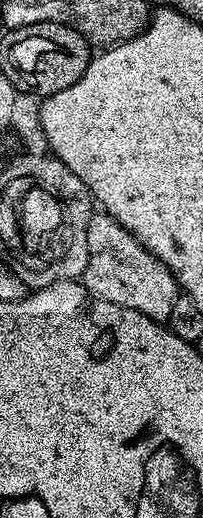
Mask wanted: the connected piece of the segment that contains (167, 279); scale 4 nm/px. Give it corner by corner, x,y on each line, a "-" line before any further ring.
104,213
94,214
87,225
87,269
83,282
90,295
135,309
156,323
165,323
179,296
177,278
123,225

